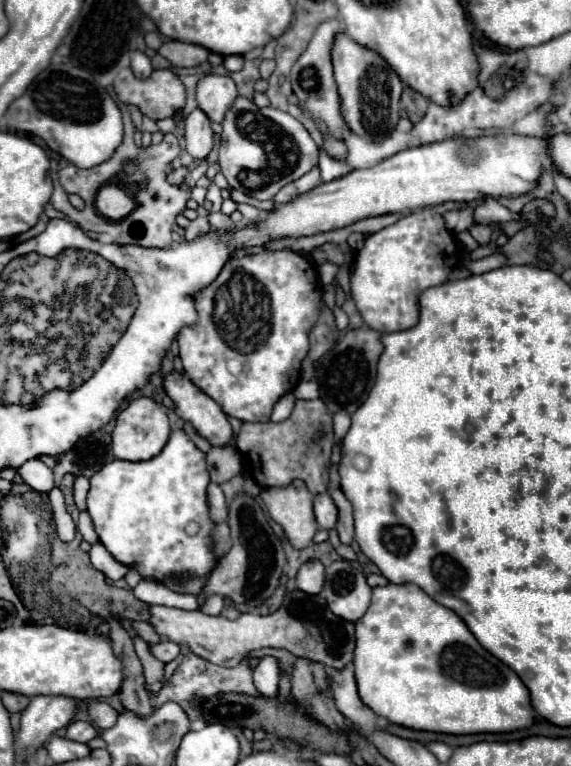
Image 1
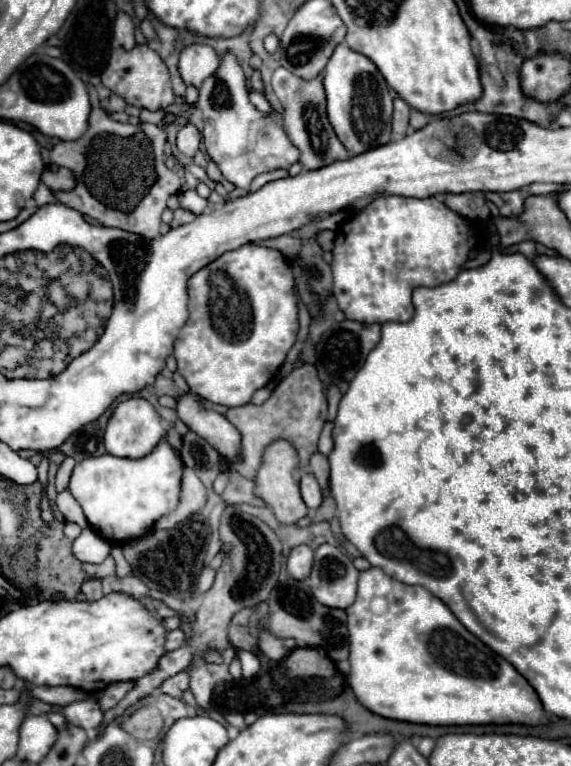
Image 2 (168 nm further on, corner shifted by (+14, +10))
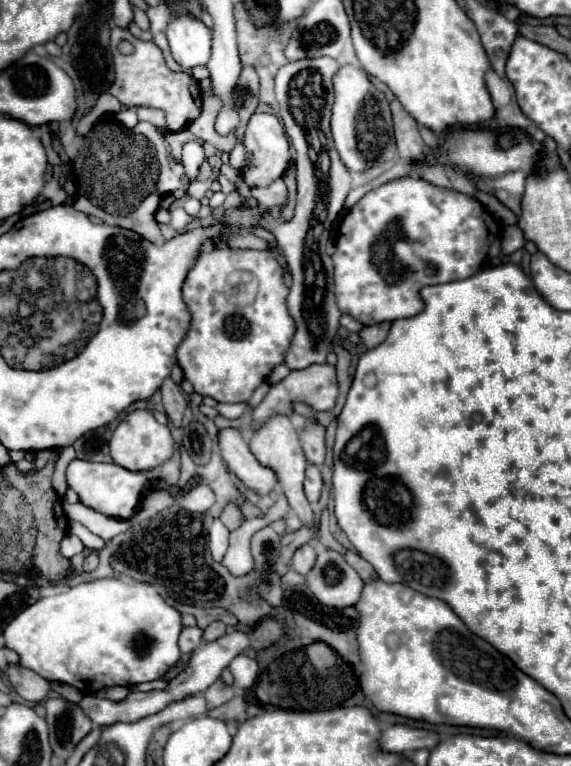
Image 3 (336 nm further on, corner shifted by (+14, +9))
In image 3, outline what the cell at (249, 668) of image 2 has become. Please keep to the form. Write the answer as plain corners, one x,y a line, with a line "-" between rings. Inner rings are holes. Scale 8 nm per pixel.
239,654
233,658
233,662
229,664
229,670
235,678
235,688
239,690
249,690
255,680
257,680
257,662
245,654

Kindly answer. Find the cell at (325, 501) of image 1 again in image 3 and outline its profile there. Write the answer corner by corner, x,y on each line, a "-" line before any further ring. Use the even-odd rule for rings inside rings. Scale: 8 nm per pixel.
309,464
307,472
305,472
305,496
311,504
319,502
321,496
321,488
323,488
323,480
321,480
321,472
317,466

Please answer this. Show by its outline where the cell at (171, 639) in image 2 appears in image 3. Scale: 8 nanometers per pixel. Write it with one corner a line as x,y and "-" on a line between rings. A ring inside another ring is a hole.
183,628
179,634
179,650
181,654
191,654
201,646
201,628

